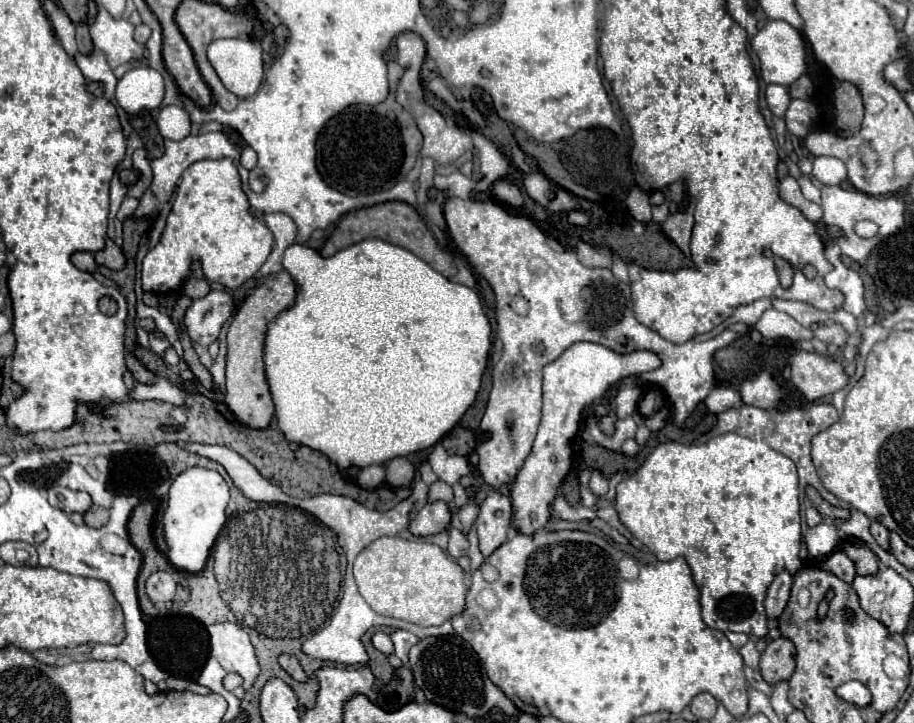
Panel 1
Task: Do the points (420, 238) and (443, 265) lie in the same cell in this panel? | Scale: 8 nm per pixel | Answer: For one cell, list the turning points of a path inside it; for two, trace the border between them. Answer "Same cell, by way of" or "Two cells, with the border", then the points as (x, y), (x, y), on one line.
Same cell, by way of (435, 251)

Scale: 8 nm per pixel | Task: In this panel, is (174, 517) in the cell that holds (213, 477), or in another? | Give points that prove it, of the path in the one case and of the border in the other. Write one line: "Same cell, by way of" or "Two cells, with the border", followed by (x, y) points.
Same cell, by way of (198, 497)

